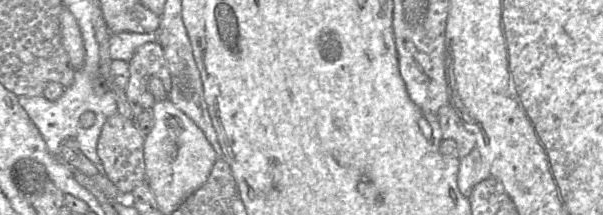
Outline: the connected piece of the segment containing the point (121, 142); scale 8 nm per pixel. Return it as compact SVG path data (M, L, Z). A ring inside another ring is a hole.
M120 113L107 118L97 143L97 155L101 160L101 171L125 195L146 182L144 163L144 137L139 132L135 120L128 119Z

